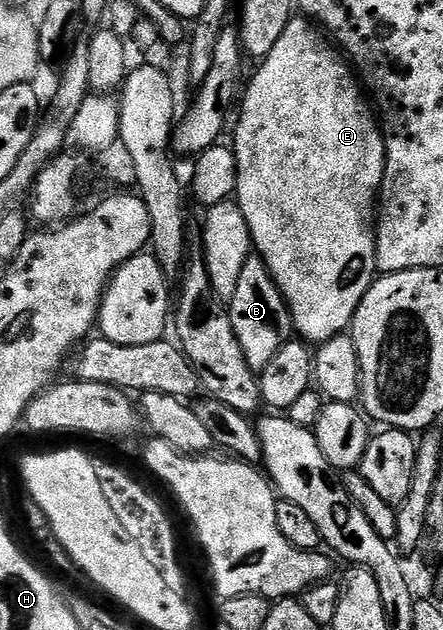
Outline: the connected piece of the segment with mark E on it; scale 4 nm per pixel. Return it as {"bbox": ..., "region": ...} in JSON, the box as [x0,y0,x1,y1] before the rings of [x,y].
{"bbox":[233,17,387,345],"region":[[[306,17],[291,18],[289,25],[285,25],[285,33],[281,33],[277,45],[273,45],[271,52],[256,66],[259,68],[256,69],[255,76],[252,77],[251,84],[247,87],[247,92],[245,92],[246,87],[242,92],[243,108],[239,111],[239,124],[235,127],[235,143],[233,142],[237,161],[237,185],[234,193],[237,206],[241,209],[241,213],[245,213],[251,242],[258,258],[265,261],[277,289],[287,302],[287,308],[291,310],[291,322],[298,338],[311,345],[329,341],[333,337],[344,334],[350,328],[351,319],[357,313],[357,305],[361,297],[365,297],[365,293],[377,278],[373,216],[377,211],[377,192],[383,186],[383,170],[387,160],[387,150],[383,144],[380,124],[369,103],[369,108],[367,108],[367,103],[363,100],[365,91],[356,72],[344,62],[340,52],[334,46],[327,47],[326,42],[328,43],[328,40],[324,32],[312,20]]]}

